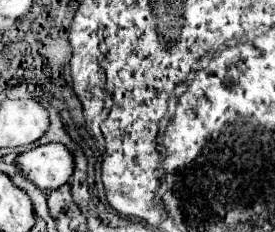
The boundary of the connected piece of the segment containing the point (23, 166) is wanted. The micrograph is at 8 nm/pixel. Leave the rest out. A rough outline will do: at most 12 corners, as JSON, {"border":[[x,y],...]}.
{"border":[[62,144],[18,154],[18,170],[40,190],[68,182],[72,154]]}

